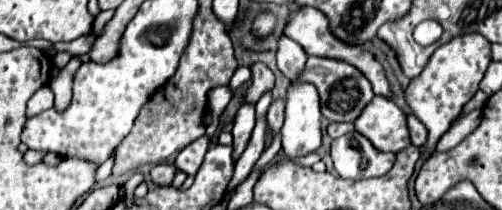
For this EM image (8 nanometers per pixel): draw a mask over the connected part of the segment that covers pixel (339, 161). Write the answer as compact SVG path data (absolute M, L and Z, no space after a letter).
M358 132L346 134L332 142L332 162L336 172L342 178L362 180L362 178L384 176L392 168L394 160L396 160L396 154L378 152L370 144L370 140L366 140Z

